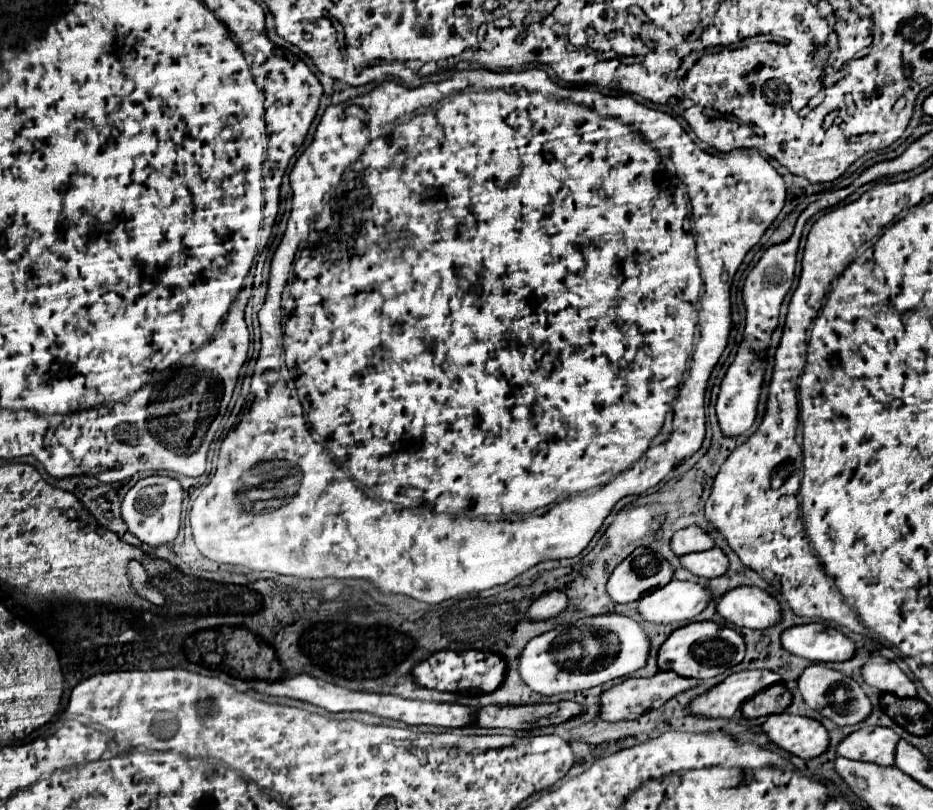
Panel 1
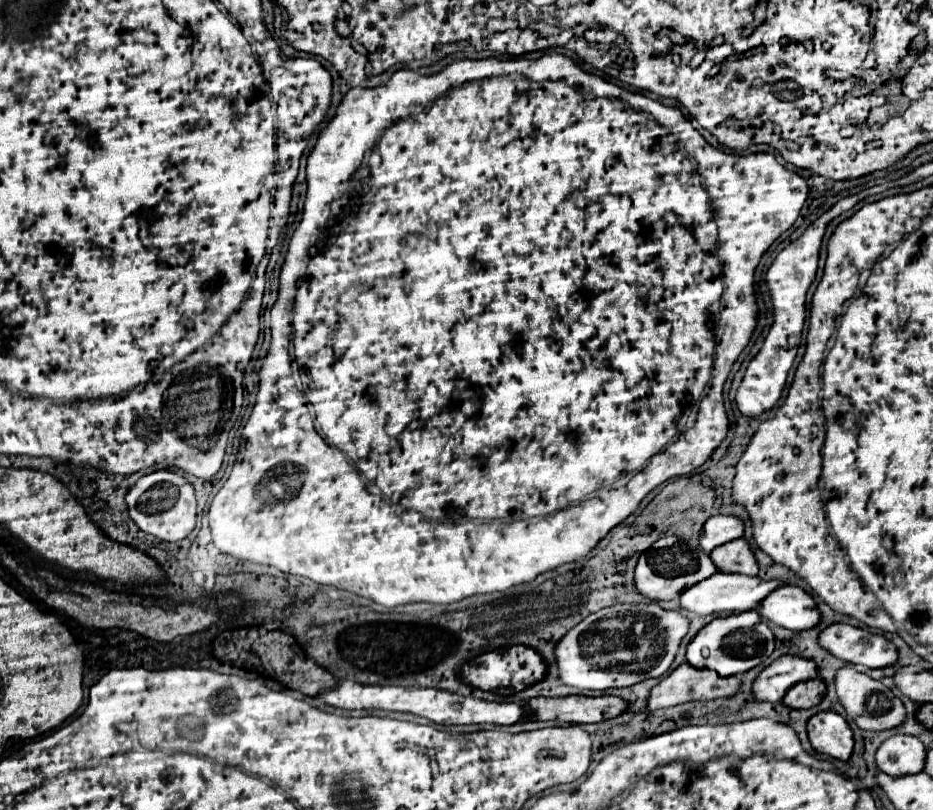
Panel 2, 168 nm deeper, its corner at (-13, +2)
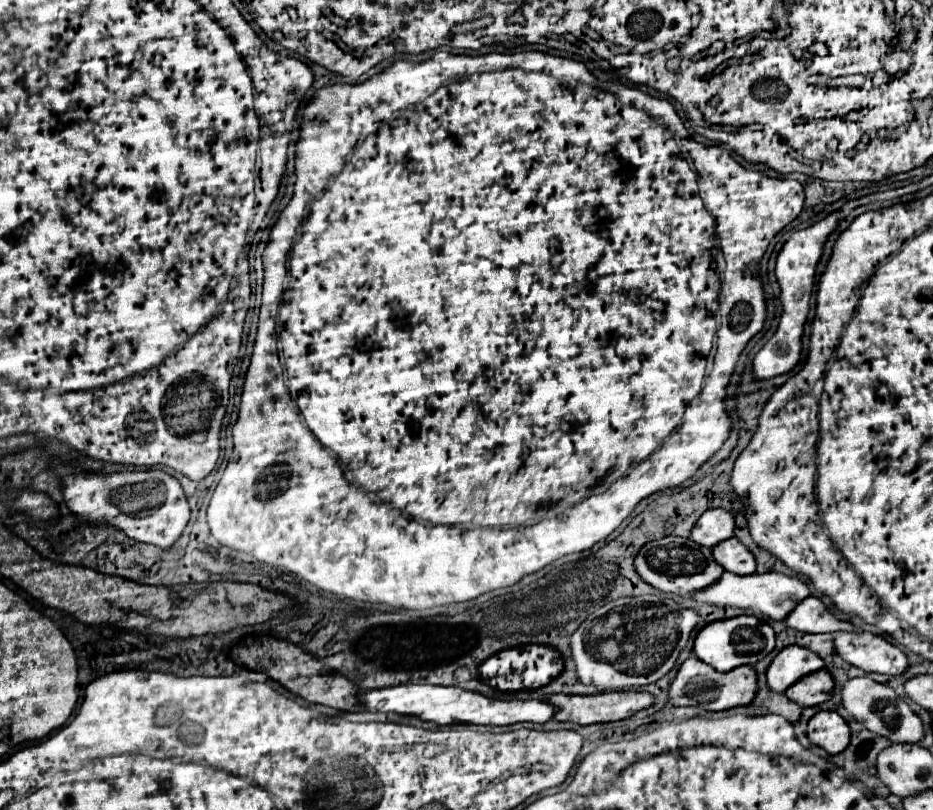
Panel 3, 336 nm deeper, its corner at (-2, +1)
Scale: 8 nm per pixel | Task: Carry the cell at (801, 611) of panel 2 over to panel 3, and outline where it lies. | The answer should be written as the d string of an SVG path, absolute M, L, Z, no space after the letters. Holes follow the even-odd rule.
M808 596L806 600L802 600L792 614L784 620L786 626L800 630L800 632L808 632L808 634L828 634L828 632L854 632L854 624L836 618L834 614L828 612L828 608L824 606L824 602L816 596Z

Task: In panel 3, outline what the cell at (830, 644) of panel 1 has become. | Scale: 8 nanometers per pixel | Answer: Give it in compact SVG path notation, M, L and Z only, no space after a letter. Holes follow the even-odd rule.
M838 632L834 634L838 654L864 672L900 676L908 670L906 654L886 638L872 632Z

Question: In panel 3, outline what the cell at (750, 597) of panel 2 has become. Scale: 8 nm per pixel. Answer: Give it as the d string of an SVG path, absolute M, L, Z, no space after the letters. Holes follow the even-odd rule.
M724 572L724 576L716 582L716 586L708 586L702 592L694 594L696 602L708 602L714 606L732 606L742 610L758 610L760 614L772 620L786 620L786 616L796 608L798 602L810 596L808 586L796 578L786 576L780 572L766 572L766 574L752 574L752 576L738 576L732 572Z

